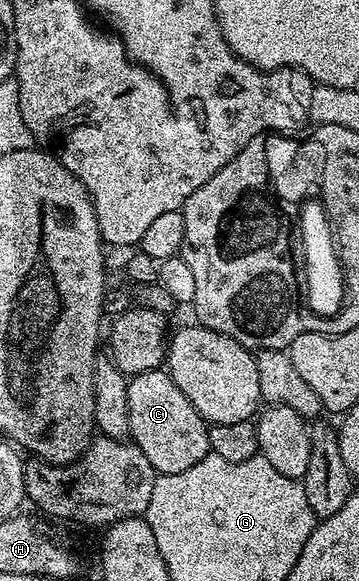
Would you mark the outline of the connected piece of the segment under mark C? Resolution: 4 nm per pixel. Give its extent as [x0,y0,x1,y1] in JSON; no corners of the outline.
[127,371,209,476]

